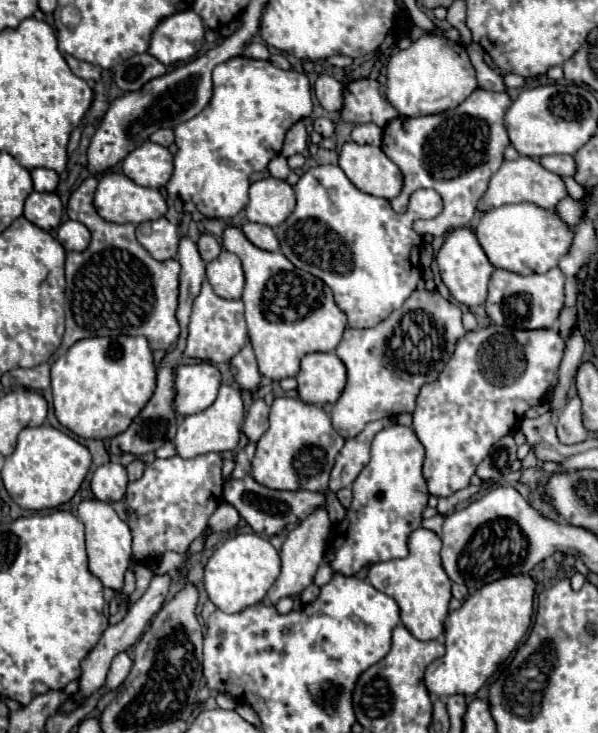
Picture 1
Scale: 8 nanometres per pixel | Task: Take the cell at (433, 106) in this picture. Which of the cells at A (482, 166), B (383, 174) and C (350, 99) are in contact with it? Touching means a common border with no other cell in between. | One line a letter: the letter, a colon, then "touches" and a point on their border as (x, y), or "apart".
A: touches (442, 111)
B: apart
C: touches (388, 99)

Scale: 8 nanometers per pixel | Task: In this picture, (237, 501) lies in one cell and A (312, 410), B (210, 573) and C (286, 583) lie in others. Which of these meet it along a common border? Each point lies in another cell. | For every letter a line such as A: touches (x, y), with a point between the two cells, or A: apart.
A: touches (281, 490)
B: touches (261, 534)
C: touches (313, 512)

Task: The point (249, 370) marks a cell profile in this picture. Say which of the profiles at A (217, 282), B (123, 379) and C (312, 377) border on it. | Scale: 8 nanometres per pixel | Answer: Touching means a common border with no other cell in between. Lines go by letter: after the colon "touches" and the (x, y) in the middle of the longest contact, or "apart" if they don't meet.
A: apart
B: apart
C: apart

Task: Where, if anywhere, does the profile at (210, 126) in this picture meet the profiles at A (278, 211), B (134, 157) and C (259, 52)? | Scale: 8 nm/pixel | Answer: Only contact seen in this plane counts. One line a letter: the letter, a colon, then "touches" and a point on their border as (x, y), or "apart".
A: touches (248, 195)
B: touches (172, 172)
C: touches (255, 58)

